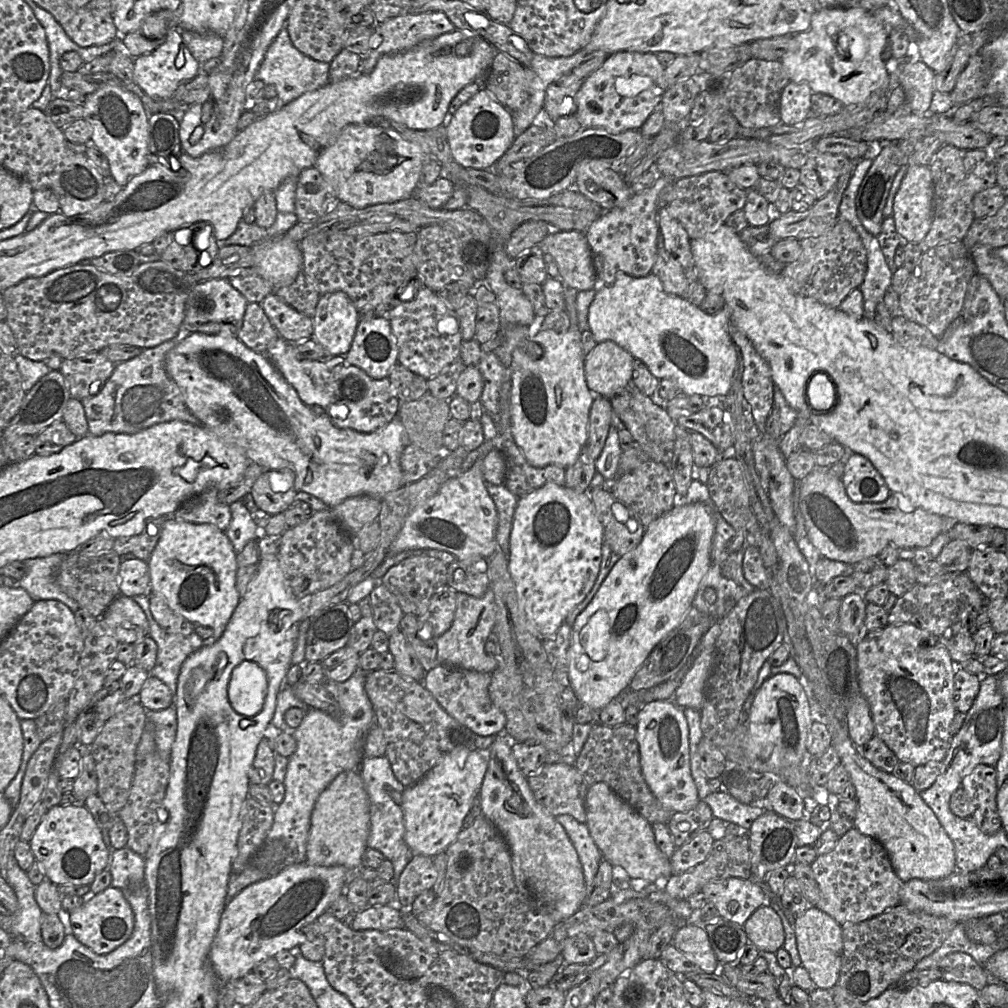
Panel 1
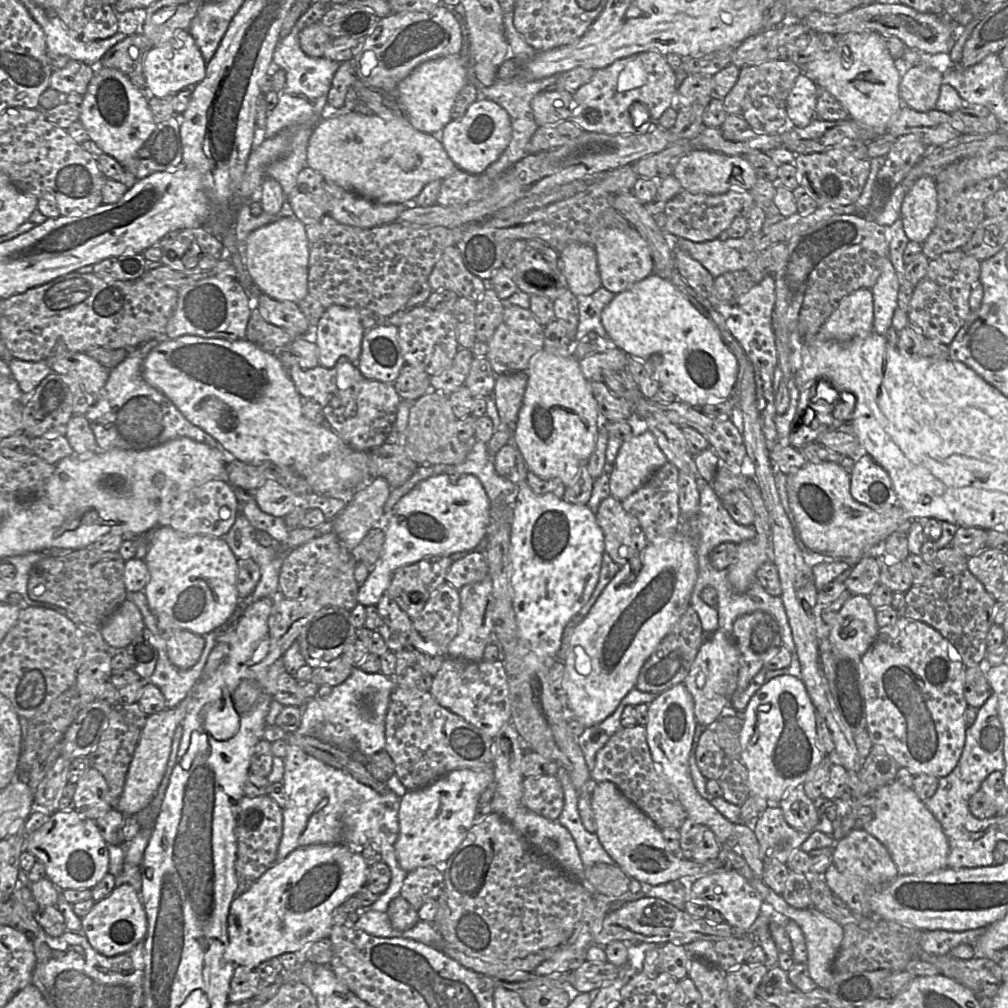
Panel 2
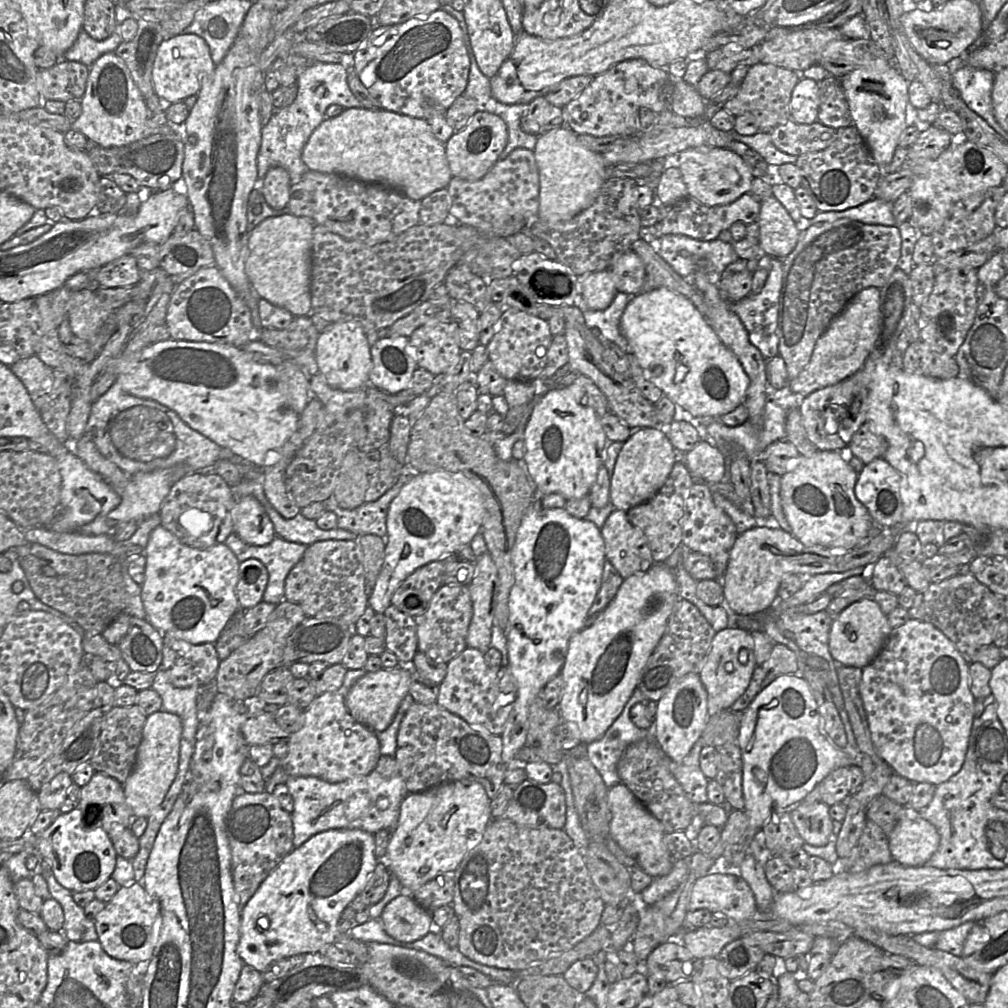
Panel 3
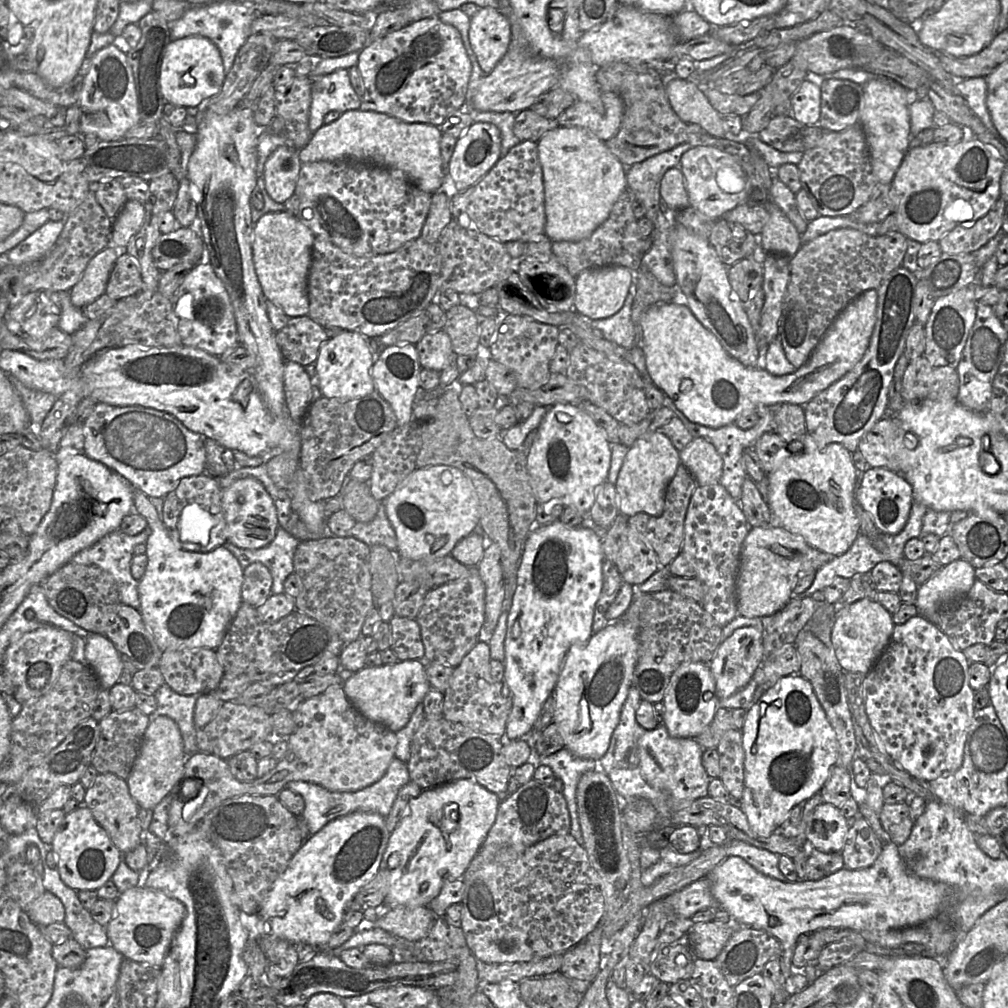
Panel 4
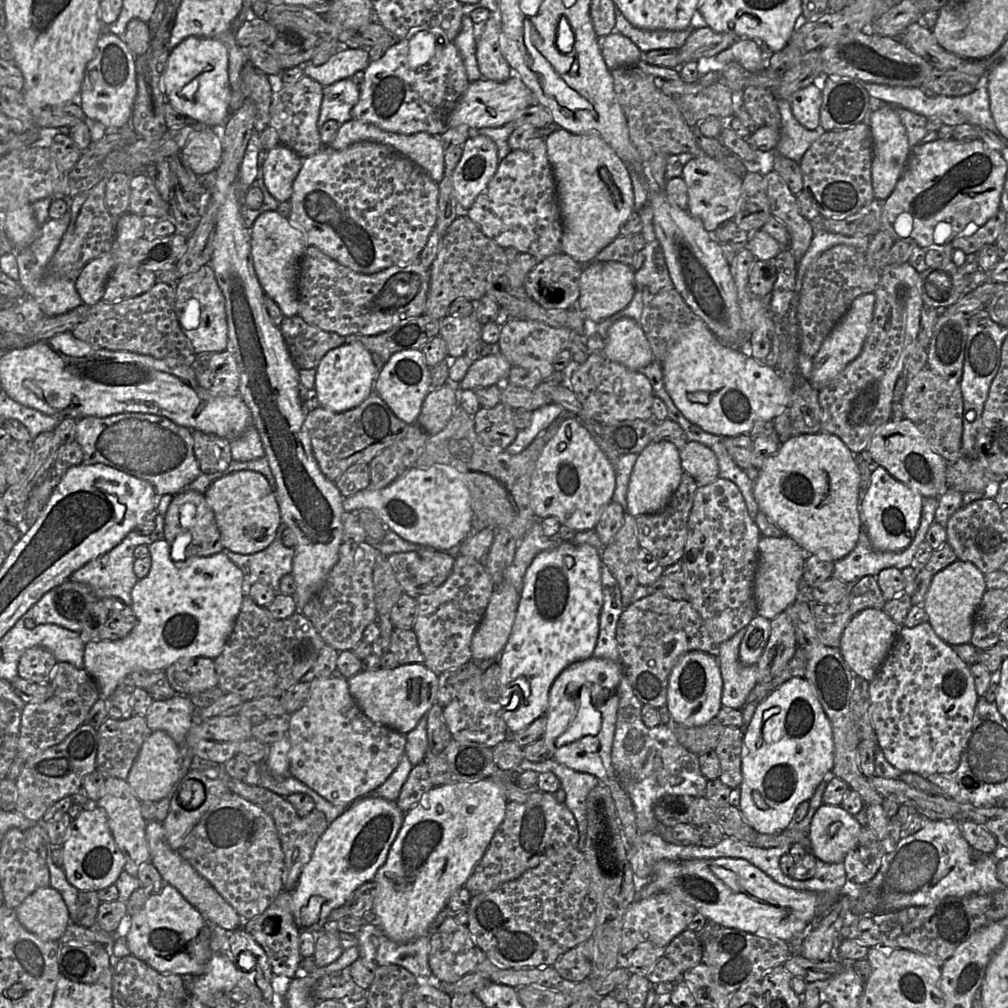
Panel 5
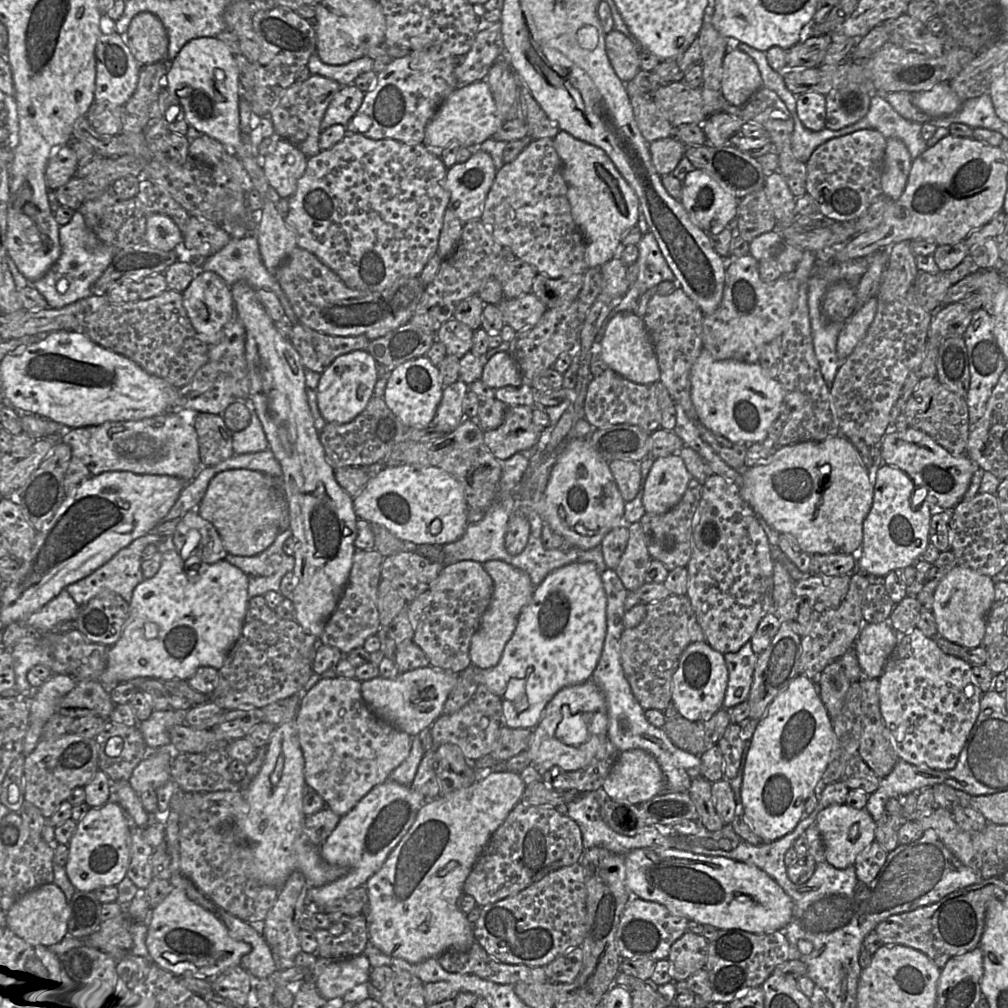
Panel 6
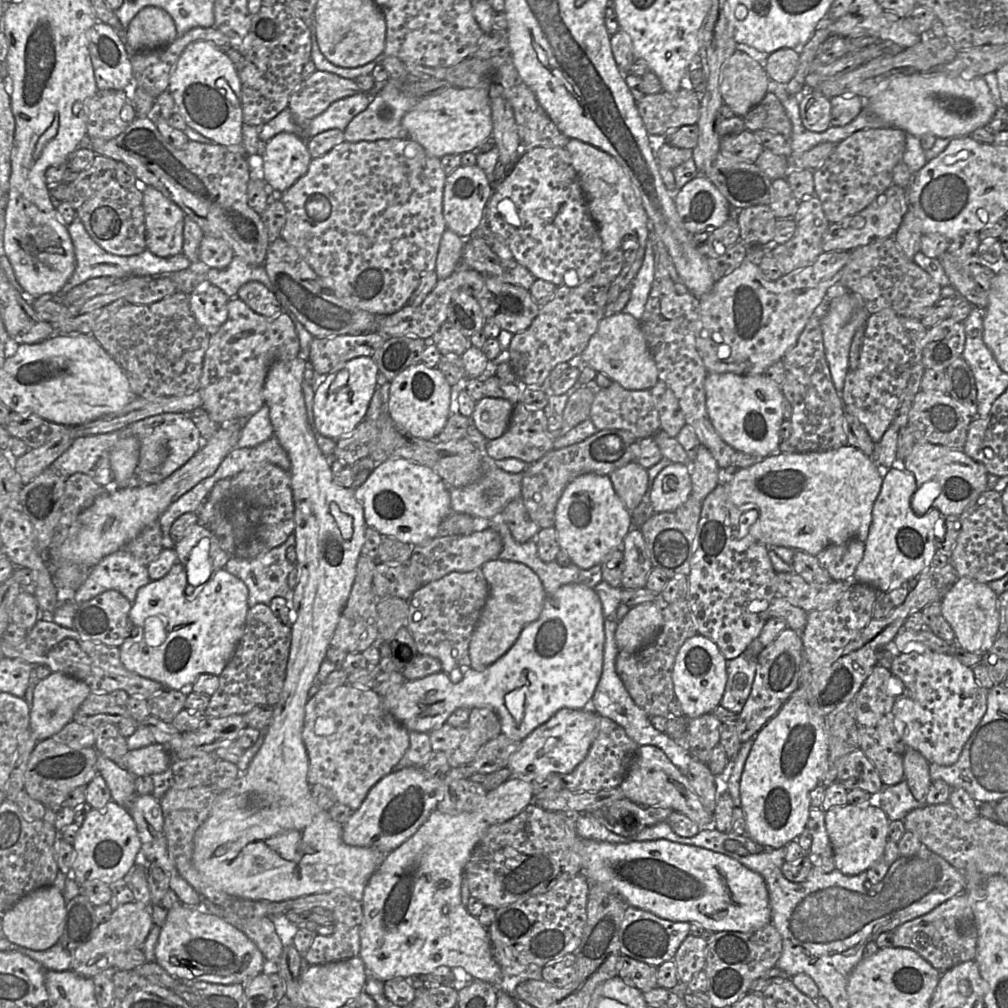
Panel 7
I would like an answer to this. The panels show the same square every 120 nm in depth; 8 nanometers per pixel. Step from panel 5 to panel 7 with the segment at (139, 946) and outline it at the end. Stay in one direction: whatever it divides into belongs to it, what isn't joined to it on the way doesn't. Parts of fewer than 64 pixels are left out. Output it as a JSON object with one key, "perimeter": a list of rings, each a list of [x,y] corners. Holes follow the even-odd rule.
{"perimeter":[[[180,903],[169,909],[160,927],[156,962],[171,976],[181,981],[230,985],[246,983],[268,968],[261,951],[242,931],[215,915],[191,907],[197,906]]]}

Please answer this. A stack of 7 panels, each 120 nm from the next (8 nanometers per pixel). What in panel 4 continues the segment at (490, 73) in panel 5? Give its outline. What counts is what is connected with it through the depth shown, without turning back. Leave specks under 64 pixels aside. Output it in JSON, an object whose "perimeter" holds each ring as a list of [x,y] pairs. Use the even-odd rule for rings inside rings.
{"perimeter":[[[481,7],[471,18],[469,41],[481,70],[490,74],[507,52],[510,23],[497,9]]]}

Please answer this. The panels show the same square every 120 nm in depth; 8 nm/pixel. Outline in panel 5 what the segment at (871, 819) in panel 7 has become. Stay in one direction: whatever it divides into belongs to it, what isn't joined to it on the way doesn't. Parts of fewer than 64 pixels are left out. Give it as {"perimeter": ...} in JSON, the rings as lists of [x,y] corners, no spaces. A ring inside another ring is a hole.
{"perimeter":[[[822,804],[810,825],[808,841],[811,853],[826,863],[844,862],[861,829],[861,824],[842,806]]]}

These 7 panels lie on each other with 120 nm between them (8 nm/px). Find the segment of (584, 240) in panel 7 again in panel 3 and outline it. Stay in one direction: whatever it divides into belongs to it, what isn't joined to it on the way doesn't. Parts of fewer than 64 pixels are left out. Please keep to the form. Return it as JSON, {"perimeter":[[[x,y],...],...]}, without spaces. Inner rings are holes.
{"perimeter":[[[516,148],[505,159],[498,160],[479,180],[469,181],[453,176],[447,189],[450,195],[449,217],[455,224],[487,231],[495,230],[514,215],[538,219],[539,172],[533,151],[525,148]]]}

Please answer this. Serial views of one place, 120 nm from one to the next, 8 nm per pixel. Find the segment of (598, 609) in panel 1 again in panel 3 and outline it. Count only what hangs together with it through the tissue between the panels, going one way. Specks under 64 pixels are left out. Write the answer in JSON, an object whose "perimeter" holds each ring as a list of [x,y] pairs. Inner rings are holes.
{"perimeter":[[[654,563],[644,573],[624,579],[614,599],[597,616],[595,622],[571,637],[561,669],[564,688],[558,712],[563,722],[577,727],[581,743],[587,745],[600,740],[619,717],[637,688],[650,656],[665,633],[668,619],[678,599],[677,583],[672,571],[665,563]]]}

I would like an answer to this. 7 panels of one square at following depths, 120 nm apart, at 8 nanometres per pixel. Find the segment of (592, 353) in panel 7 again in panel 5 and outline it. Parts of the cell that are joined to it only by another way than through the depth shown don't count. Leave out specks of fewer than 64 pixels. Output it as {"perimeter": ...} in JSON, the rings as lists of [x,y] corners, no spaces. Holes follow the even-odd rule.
{"perimeter":[[[627,317],[610,326],[603,352],[611,360],[641,373],[642,368],[655,360],[640,323]]]}

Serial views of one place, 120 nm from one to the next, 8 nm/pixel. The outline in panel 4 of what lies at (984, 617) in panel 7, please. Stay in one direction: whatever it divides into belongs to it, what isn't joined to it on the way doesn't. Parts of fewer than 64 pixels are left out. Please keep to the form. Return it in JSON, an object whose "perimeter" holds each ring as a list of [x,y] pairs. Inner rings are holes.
{"perimeter":[[[962,558],[941,567],[918,587],[916,607],[919,615],[928,620],[944,603],[966,595],[976,581],[975,569]]]}

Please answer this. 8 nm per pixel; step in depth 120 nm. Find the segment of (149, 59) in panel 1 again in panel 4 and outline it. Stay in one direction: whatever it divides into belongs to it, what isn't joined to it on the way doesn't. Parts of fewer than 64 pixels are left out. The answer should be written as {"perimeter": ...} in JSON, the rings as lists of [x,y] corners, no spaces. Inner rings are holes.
{"perimeter":[[[188,36],[171,41],[161,62],[159,83],[166,102],[176,106],[197,107],[205,98],[216,97],[226,74],[218,47],[203,36]]]}

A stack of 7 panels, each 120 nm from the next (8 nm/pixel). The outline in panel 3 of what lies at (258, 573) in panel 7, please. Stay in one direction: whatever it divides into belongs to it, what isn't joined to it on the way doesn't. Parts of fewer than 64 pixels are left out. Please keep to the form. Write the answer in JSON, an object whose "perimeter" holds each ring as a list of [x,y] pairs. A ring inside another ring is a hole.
{"perimeter":[[[234,532],[224,543],[232,550],[239,563],[255,558],[265,565],[269,580],[262,601],[276,605],[284,599],[284,585],[288,573],[302,559],[307,548],[304,544],[289,542],[277,535],[265,546],[254,546],[242,541]]]}

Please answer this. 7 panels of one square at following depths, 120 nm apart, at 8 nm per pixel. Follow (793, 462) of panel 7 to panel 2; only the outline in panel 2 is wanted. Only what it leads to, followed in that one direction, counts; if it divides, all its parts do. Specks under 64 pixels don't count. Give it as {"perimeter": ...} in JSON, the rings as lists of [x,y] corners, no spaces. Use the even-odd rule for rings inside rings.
{"perimeter":[[[807,461],[796,472],[787,475],[789,504],[800,533],[810,552],[803,552],[813,567],[819,562],[845,562],[850,567],[862,560],[862,555],[880,542],[886,542],[894,532],[905,532],[912,519],[896,504],[886,510],[874,510],[857,502],[850,493],[850,474],[839,463]]]}

